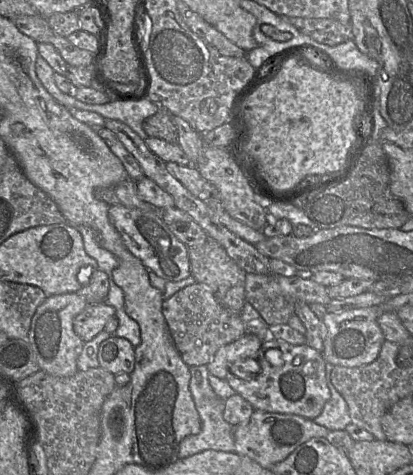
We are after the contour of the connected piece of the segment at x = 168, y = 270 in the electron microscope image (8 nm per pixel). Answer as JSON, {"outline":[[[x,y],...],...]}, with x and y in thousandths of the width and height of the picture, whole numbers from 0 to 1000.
{"outline":[[[291,429],[266,432],[262,455],[308,524],[358,566],[402,592],[438,592],[462,579],[455,520],[433,507],[375,448]]]}

